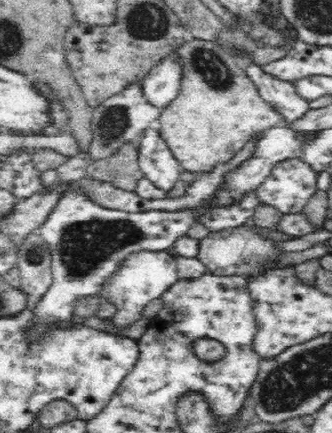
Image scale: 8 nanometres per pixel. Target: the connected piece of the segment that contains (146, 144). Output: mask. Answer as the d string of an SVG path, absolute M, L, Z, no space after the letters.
M150 127L145 129L133 144L137 147L138 165L144 176L155 182L159 188L171 190L181 178L184 168L175 158L160 130Z

